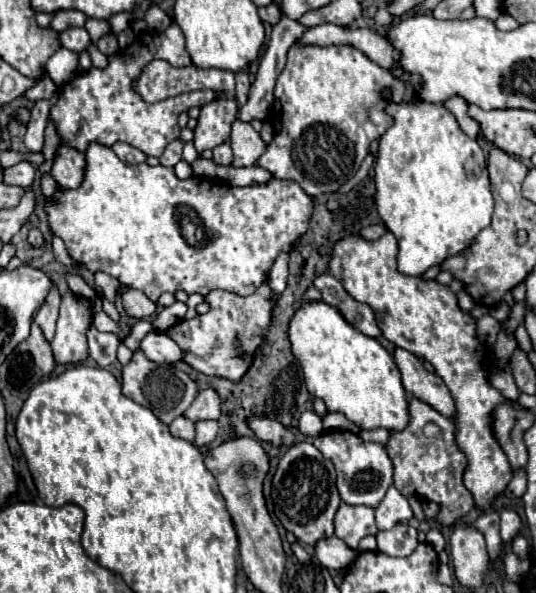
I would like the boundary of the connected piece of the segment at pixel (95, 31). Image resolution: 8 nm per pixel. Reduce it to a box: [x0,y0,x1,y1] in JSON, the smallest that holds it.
[85,18,111,42]

